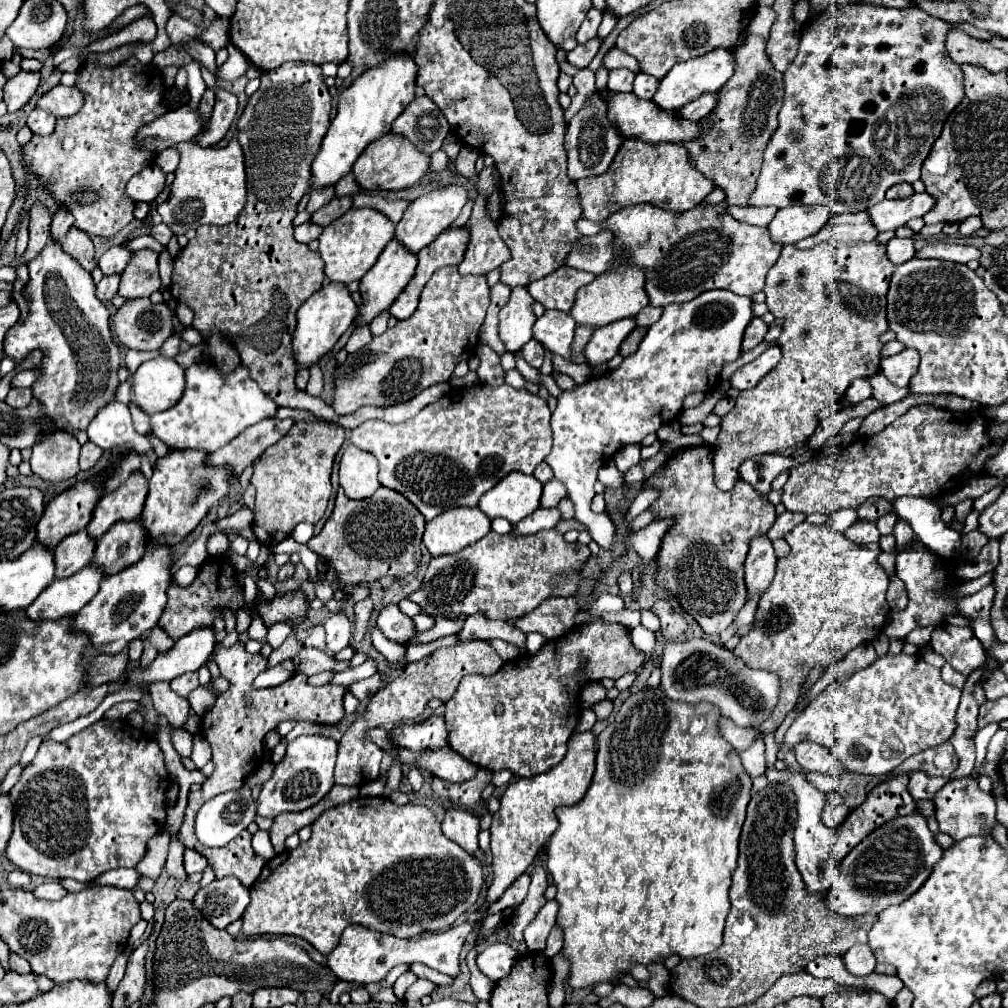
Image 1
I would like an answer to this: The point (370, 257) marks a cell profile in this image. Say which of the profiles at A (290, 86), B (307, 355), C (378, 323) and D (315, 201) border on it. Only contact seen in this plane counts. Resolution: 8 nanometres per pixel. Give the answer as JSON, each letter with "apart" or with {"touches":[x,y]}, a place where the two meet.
{"A":{"touches":[323,263]},"B":{"touches":[338,283]},"C":"apart","D":"apart"}

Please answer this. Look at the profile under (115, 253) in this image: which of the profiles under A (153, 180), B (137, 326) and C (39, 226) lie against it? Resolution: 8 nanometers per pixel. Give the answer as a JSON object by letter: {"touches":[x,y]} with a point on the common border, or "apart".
{"A":"apart","B":"apart","C":"apart"}

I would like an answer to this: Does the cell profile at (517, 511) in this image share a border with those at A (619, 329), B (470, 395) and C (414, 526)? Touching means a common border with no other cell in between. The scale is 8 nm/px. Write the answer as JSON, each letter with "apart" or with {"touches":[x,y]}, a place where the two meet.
{"A":"apart","B":{"touches":[500,480]},"C":"apart"}

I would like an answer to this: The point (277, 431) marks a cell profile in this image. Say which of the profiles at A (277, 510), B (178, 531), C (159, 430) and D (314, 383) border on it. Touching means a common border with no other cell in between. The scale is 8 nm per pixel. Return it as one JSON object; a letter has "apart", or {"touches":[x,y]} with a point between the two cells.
{"A":{"touches":[277,441]},"B":{"touches":[218,466]},"C":{"touches":[242,432]},"D":"apart"}

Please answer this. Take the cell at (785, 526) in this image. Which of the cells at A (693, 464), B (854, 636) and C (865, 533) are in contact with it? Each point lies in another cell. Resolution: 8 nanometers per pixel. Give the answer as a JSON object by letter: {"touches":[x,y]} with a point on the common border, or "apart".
{"A":{"touches":[771,525]},"B":{"touches":[793,528]},"C":"apart"}

